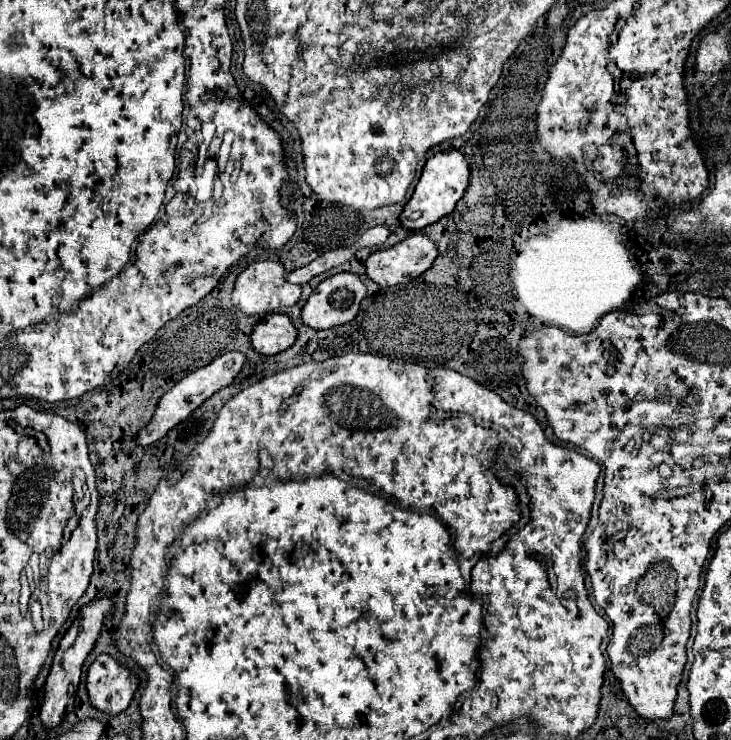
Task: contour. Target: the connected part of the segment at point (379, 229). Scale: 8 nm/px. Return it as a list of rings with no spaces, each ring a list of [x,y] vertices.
[[[374,226],[374,228],[370,228],[370,230],[358,240],[358,242],[362,244],[360,248],[366,248],[366,246],[378,246],[378,244],[386,242],[388,234],[390,234],[390,230],[388,230],[386,226]]]

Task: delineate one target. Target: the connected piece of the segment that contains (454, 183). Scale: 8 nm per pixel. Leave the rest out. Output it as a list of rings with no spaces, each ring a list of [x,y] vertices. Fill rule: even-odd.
[[[450,150],[450,152],[440,152],[434,158],[430,158],[422,170],[420,182],[416,184],[416,190],[408,204],[404,206],[400,214],[400,224],[408,230],[420,230],[428,224],[438,222],[442,216],[450,214],[456,206],[456,202],[462,198],[462,194],[468,188],[468,176],[470,176],[470,166],[468,160],[464,158],[462,152]],[[414,216],[414,218],[412,218]]]

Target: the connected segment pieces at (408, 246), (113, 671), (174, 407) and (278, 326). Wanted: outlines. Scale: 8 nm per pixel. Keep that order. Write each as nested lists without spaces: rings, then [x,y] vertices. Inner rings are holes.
[[[424,234],[408,236],[388,250],[378,250],[366,260],[366,276],[378,286],[406,284],[424,274],[438,250]]]
[[[100,654],[88,668],[86,690],[90,704],[106,714],[124,712],[138,688],[138,678],[108,654]]]
[[[228,352],[228,354],[222,354],[220,358],[216,358],[214,362],[210,362],[208,366],[204,368],[198,368],[196,372],[188,374],[186,378],[182,378],[178,384],[174,384],[160,400],[158,400],[158,406],[154,410],[154,416],[150,418],[150,422],[138,432],[136,436],[136,444],[140,446],[150,446],[154,444],[156,440],[160,440],[170,428],[174,428],[178,422],[186,420],[206,398],[210,398],[214,392],[218,392],[220,388],[228,386],[234,376],[242,370],[244,366],[244,354],[240,352]]]
[[[268,314],[264,316],[250,334],[250,342],[254,352],[272,356],[286,348],[290,348],[296,340],[296,328],[284,314]]]

